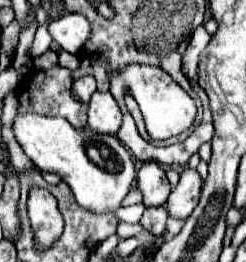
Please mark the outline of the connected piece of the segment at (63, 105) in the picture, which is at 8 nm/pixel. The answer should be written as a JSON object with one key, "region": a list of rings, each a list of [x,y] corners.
{"region":[[[60,64],[40,70],[40,68],[30,68],[28,74],[24,76],[22,84],[18,86],[18,114],[42,114],[42,116],[64,116],[74,128],[84,128],[86,126],[86,104],[78,102],[70,94],[72,86],[72,72]]]}

